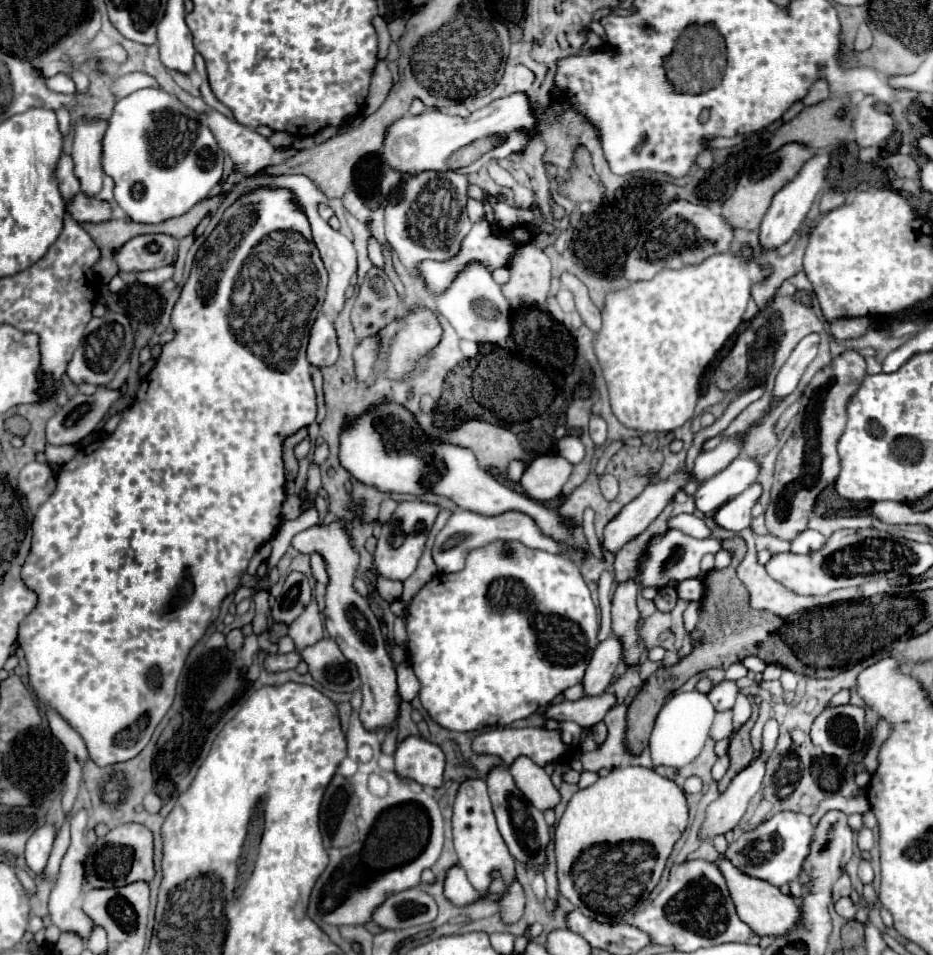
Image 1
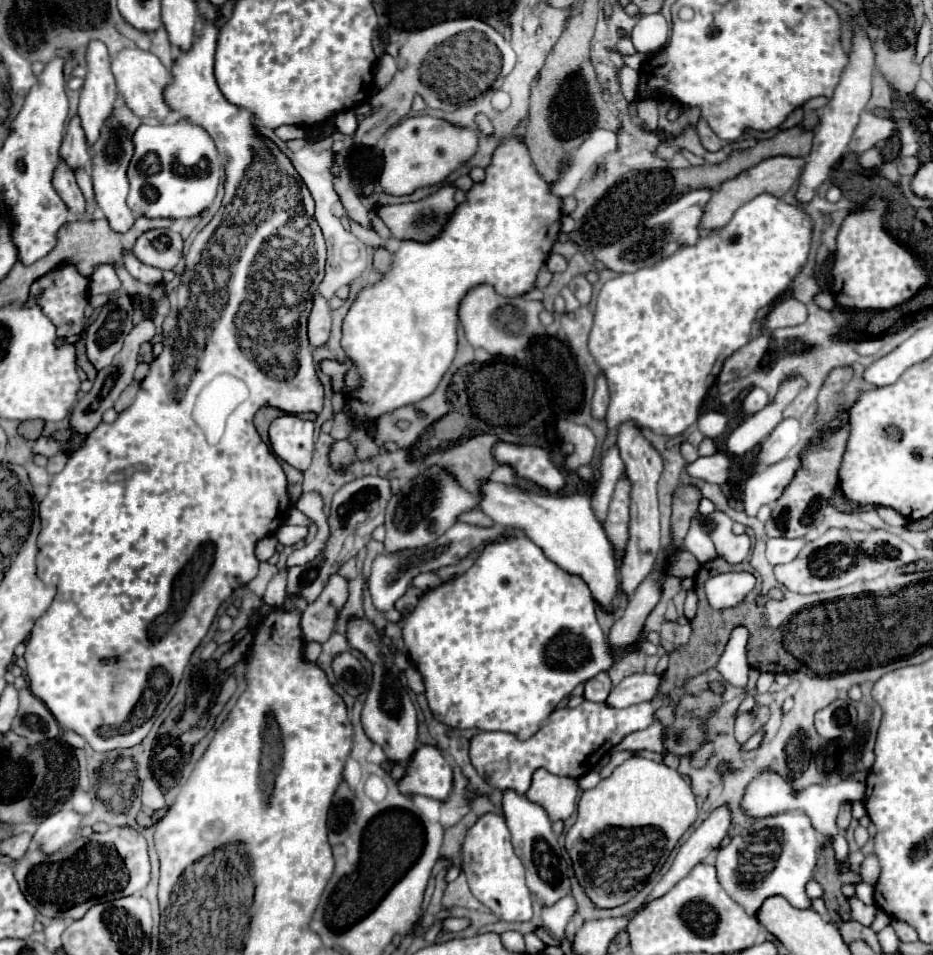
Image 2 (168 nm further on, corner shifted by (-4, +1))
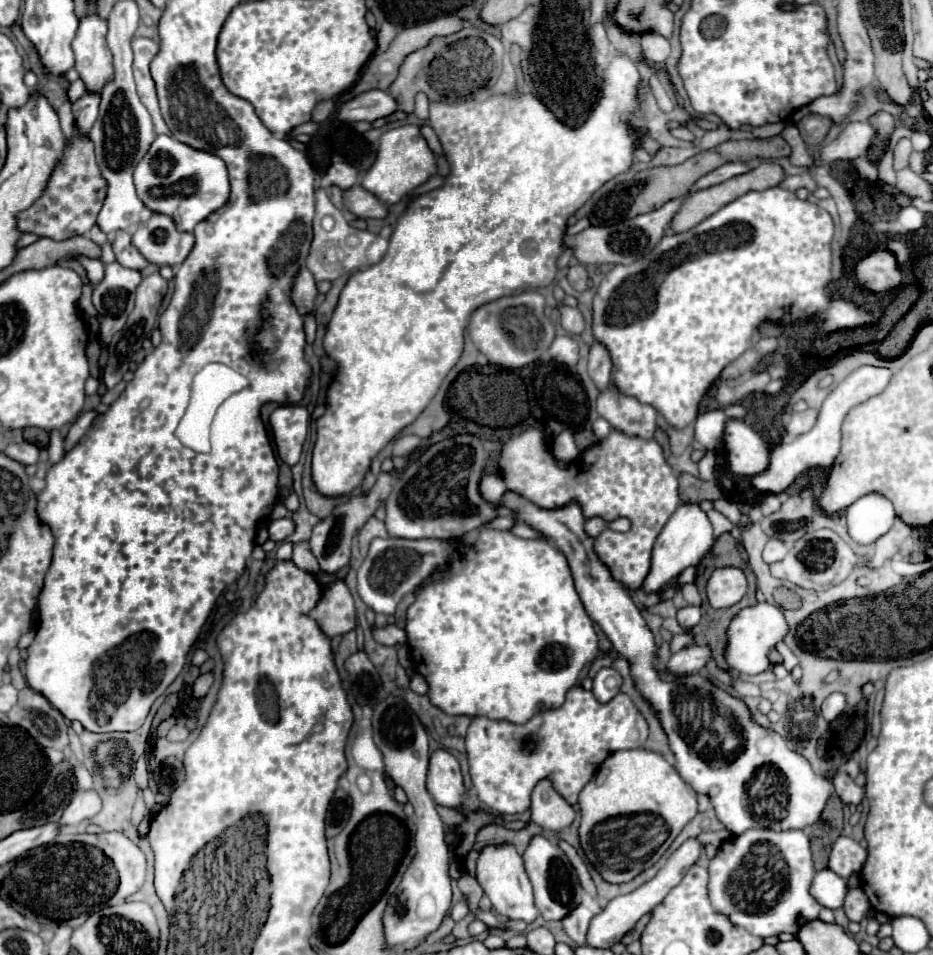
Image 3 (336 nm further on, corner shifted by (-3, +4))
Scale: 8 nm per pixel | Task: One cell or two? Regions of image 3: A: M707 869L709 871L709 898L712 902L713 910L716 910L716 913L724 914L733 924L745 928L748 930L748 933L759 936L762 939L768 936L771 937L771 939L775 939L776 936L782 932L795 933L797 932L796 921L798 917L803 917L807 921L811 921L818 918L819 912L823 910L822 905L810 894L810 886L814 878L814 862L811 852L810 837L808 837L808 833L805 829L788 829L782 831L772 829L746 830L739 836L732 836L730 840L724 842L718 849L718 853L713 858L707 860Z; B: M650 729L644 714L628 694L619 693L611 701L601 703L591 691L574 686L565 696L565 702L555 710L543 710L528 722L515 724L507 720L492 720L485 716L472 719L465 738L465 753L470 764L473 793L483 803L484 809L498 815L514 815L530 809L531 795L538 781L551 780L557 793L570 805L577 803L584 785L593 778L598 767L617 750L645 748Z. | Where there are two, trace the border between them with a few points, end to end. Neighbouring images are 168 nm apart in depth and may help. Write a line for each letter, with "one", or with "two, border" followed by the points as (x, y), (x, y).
A: one
B: one

